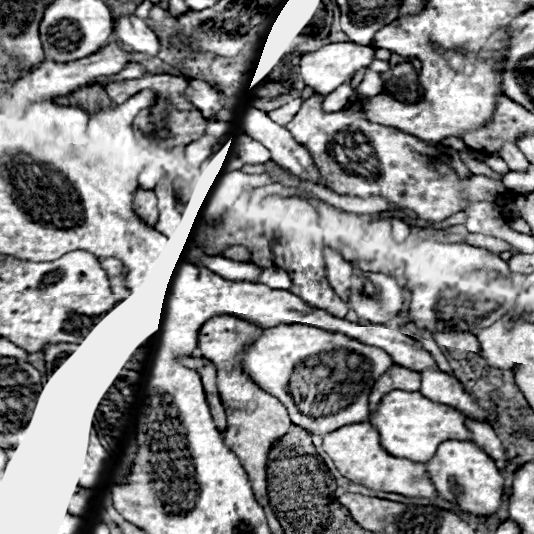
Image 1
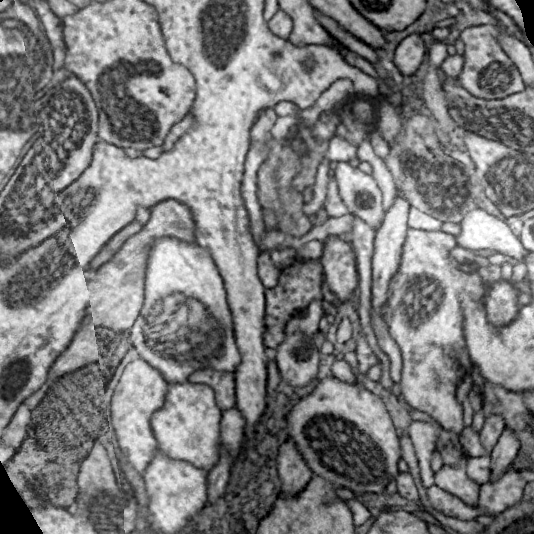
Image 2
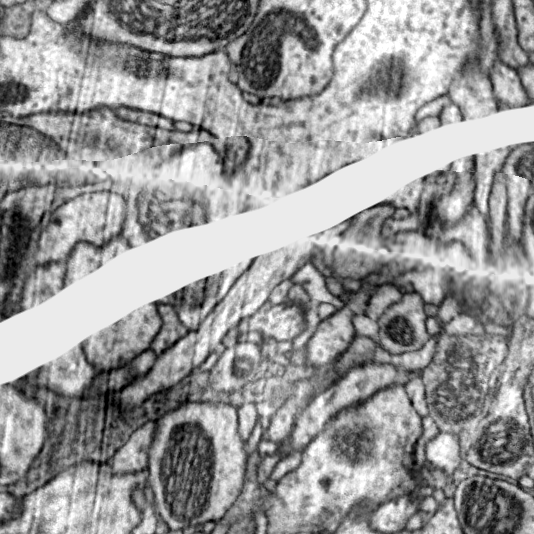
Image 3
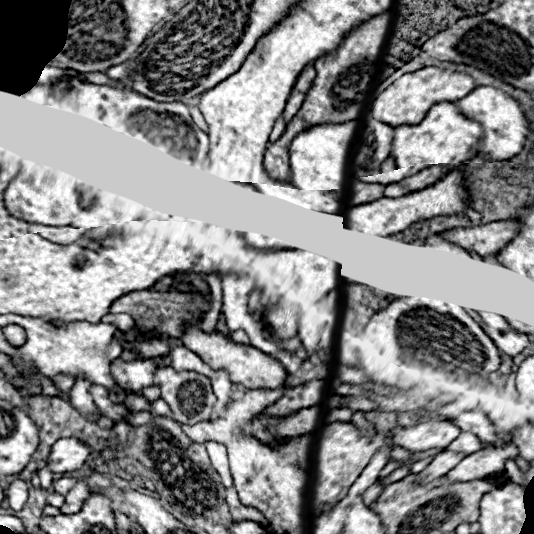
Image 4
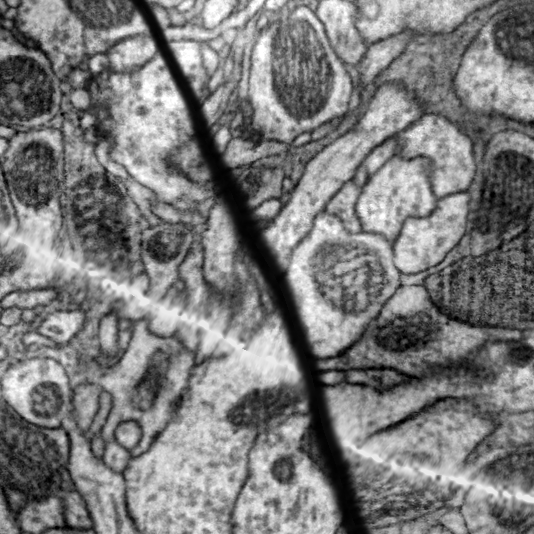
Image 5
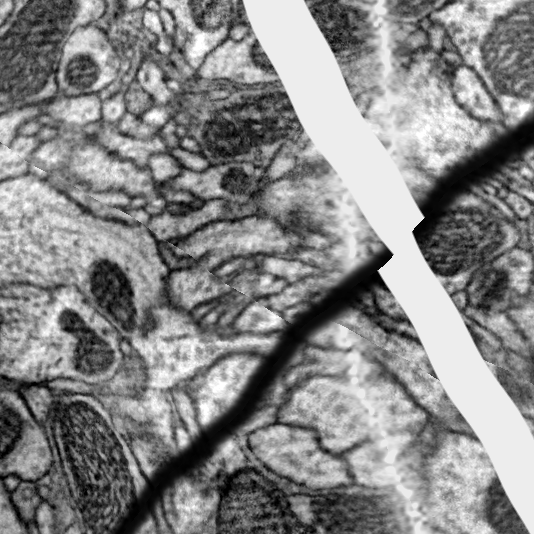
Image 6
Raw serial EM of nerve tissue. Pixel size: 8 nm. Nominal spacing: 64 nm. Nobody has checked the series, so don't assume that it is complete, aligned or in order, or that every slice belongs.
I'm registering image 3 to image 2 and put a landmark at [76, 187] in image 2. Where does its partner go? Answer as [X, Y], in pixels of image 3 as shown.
[175, 60]

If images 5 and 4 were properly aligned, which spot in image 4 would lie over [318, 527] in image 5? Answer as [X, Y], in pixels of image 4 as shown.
[94, 102]

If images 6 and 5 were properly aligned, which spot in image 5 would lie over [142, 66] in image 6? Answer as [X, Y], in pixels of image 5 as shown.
[51, 335]

